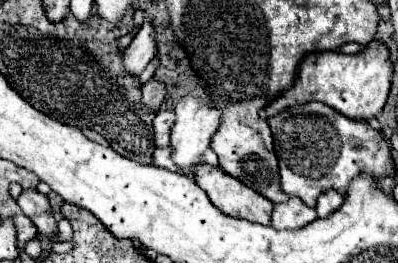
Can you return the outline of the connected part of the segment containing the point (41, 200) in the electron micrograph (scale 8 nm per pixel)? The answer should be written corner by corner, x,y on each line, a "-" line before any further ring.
28,189
28,191
22,191
16,201
18,201
22,213
28,215
32,219
32,223
38,227
38,237
46,239
46,241
54,241
58,235
58,225
52,215
48,197
34,189

